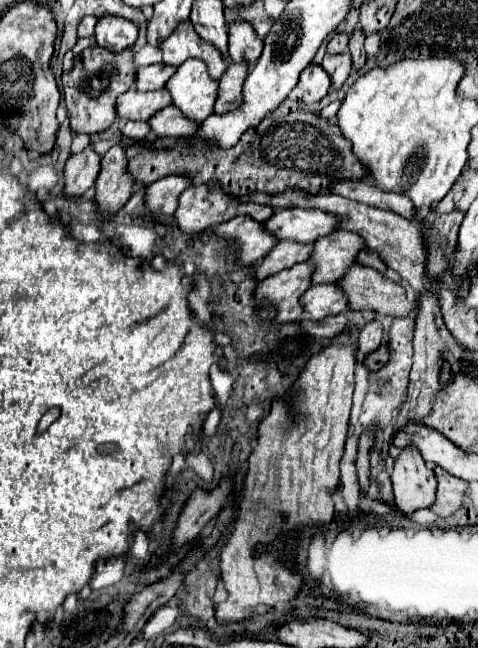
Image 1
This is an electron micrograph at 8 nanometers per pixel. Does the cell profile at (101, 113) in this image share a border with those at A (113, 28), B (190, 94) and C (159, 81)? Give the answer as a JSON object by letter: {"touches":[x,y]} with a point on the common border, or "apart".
{"A":{"touches":[110,50]},"B":"apart","C":{"touches":[135,77]}}

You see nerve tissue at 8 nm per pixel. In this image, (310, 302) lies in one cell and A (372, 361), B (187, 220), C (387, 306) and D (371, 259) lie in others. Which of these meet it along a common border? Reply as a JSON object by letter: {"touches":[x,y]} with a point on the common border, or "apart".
{"A":"apart","B":"apart","C":{"touches":[343,295]},"D":"apart"}

